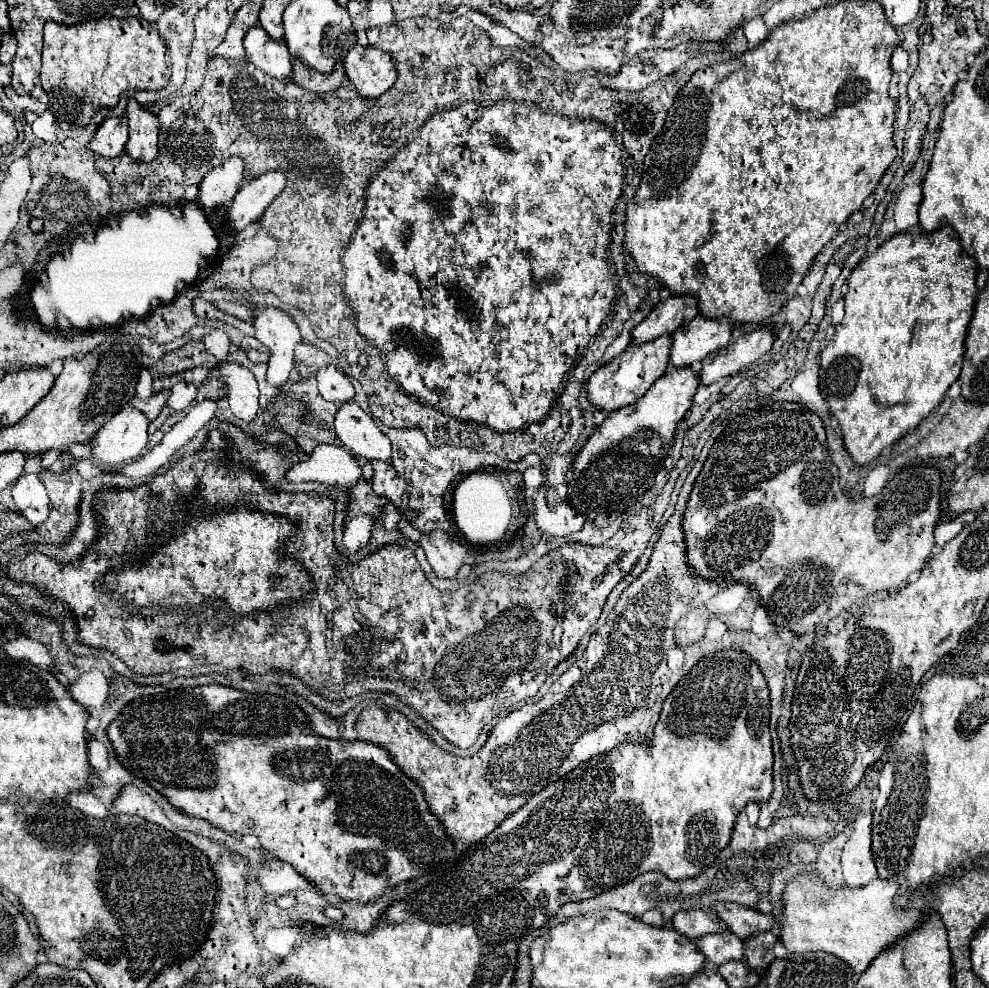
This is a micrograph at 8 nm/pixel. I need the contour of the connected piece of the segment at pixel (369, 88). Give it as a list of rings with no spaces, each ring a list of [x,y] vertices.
[[[355,44],[345,58],[345,72],[365,98],[379,98],[397,80],[393,56],[375,46]]]

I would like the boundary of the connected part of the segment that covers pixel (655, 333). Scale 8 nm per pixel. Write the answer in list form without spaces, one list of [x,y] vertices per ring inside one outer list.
[[[685,294],[685,296],[669,296],[661,300],[651,314],[633,330],[633,342],[643,344],[649,340],[655,340],[663,334],[673,334],[681,324],[687,324],[699,314],[697,296]]]

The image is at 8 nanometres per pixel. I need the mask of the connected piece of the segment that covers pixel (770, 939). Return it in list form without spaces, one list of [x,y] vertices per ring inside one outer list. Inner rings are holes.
[[[773,932],[753,934],[745,938],[745,964],[751,970],[765,970],[773,962],[773,946],[777,942],[777,936]]]

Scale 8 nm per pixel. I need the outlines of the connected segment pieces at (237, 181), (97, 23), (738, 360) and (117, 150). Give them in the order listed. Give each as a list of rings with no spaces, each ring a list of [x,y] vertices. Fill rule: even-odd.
[[[231,156],[225,164],[213,168],[199,186],[199,202],[203,210],[213,212],[223,204],[229,204],[233,196],[239,192],[243,182],[245,162],[239,156]]]
[[[101,18],[73,26],[47,22],[43,28],[43,68],[39,78],[41,88],[49,96],[49,110],[57,122],[85,128],[99,110],[115,108],[125,90],[159,90],[167,86],[171,72],[165,52],[167,48],[159,38],[157,28],[143,18]]]
[[[761,326],[753,332],[743,334],[735,344],[729,344],[721,352],[707,356],[701,368],[701,384],[711,384],[719,378],[731,376],[741,368],[753,364],[773,346],[773,340],[775,340],[775,328]]]
[[[107,118],[87,146],[103,158],[117,158],[125,150],[127,136],[129,124],[125,118]]]

